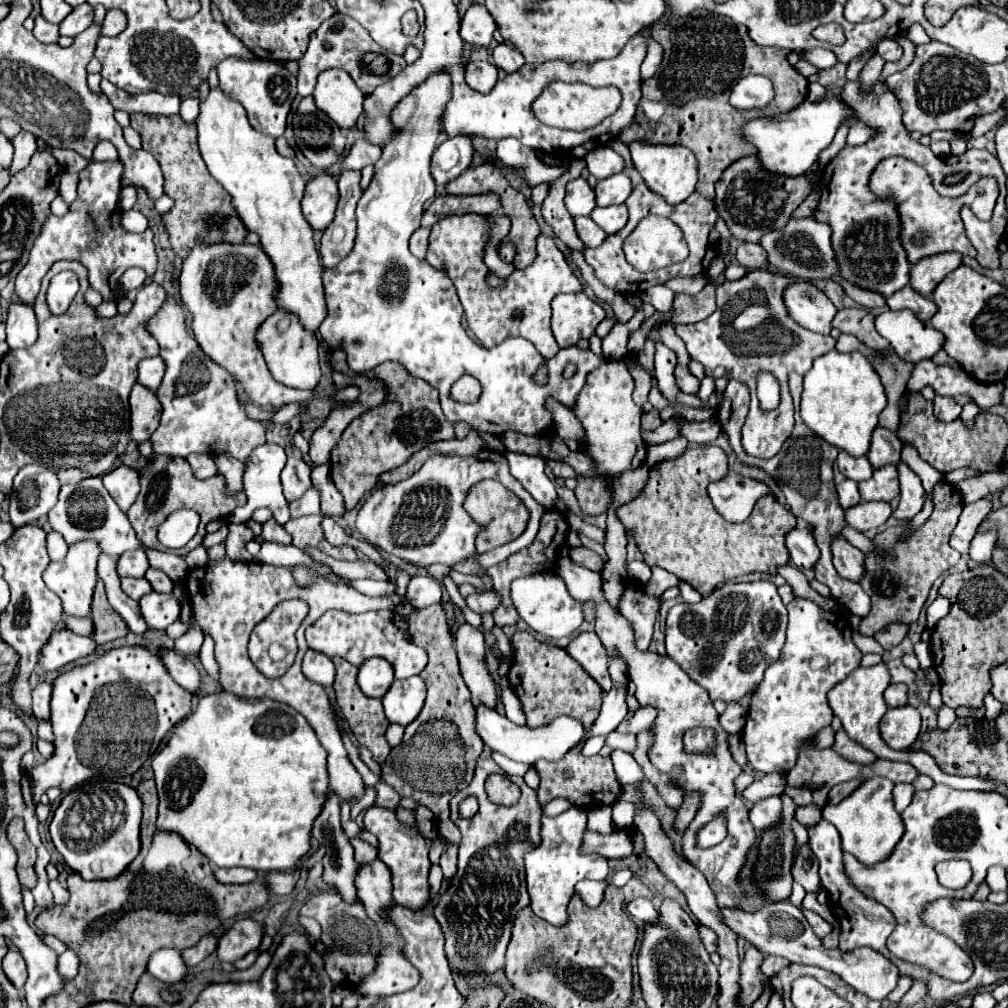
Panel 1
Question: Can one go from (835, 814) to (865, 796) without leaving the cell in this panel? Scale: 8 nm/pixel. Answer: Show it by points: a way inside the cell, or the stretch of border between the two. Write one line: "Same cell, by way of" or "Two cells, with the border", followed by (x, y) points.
Same cell, by way of (850, 806)

